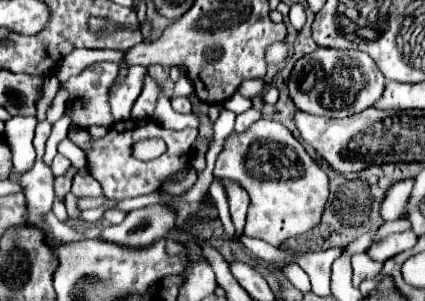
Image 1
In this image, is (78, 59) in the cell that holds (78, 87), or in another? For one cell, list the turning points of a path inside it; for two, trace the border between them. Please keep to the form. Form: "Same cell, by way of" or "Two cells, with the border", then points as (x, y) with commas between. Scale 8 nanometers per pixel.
Two cells, with the border (63, 84), (70, 81), (72, 77), (81, 74), (83, 70), (90, 68), (93, 64), (102, 61), (114, 62), (118, 64), (118, 67)

